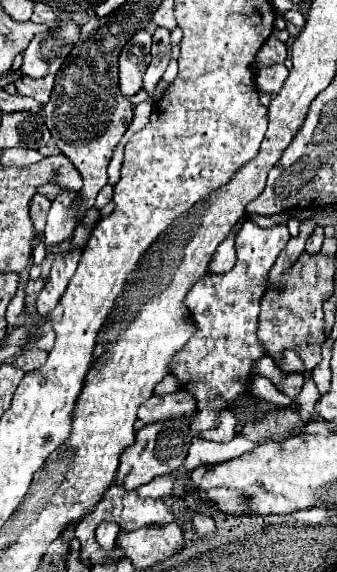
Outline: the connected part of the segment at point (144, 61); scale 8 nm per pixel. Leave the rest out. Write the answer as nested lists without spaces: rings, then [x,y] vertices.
[[[136,32],[120,52],[120,90],[124,96],[134,96],[142,90],[142,76],[150,64],[150,34]]]

